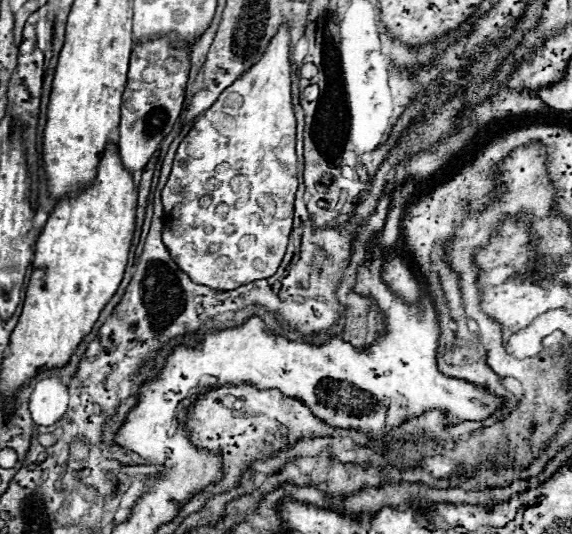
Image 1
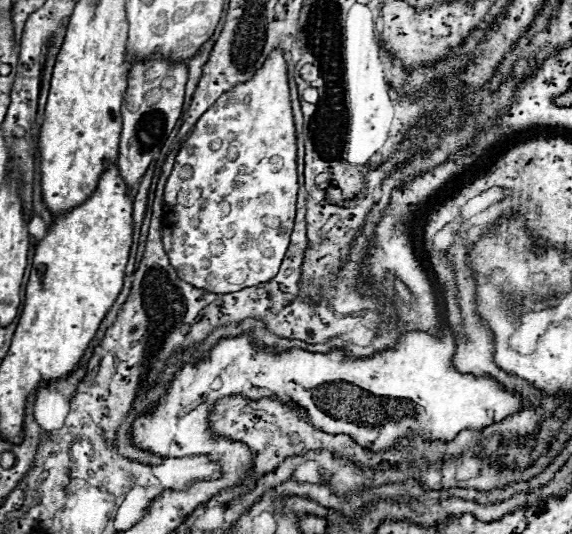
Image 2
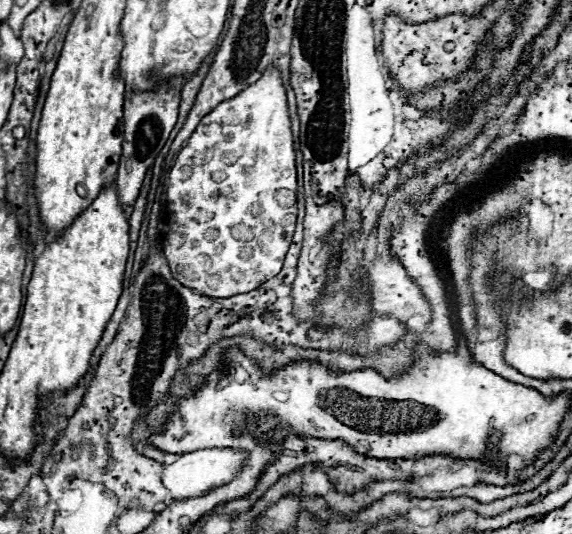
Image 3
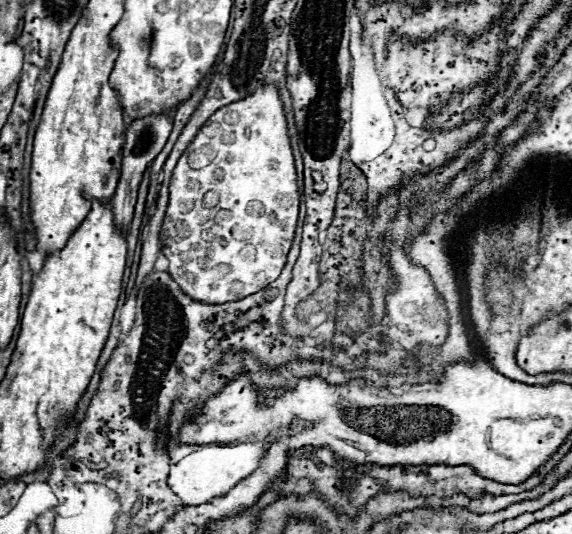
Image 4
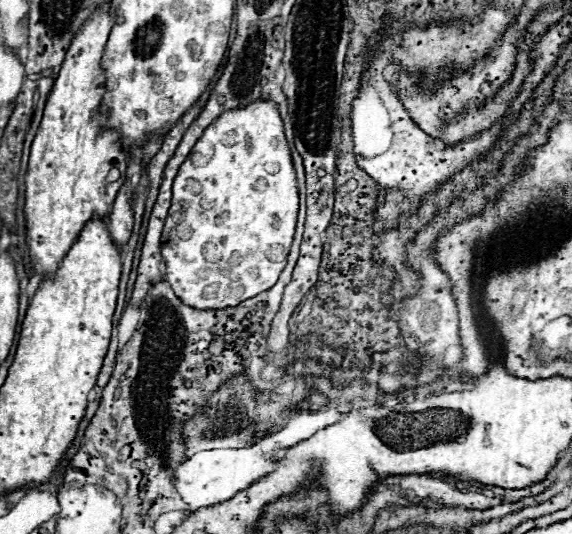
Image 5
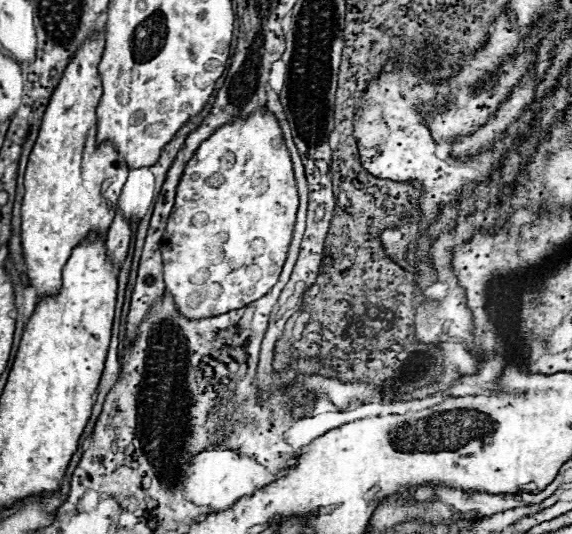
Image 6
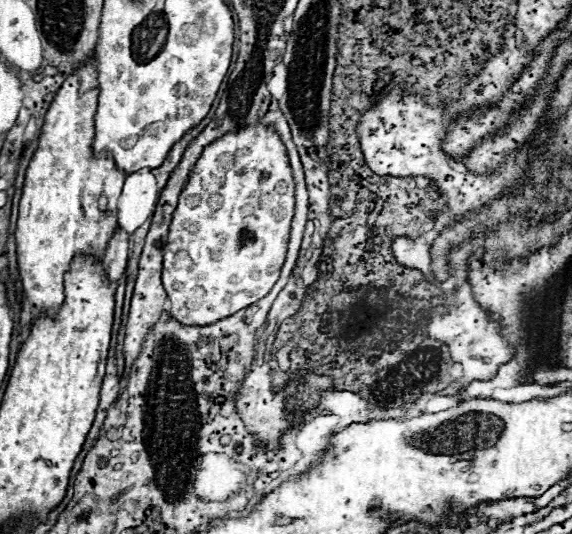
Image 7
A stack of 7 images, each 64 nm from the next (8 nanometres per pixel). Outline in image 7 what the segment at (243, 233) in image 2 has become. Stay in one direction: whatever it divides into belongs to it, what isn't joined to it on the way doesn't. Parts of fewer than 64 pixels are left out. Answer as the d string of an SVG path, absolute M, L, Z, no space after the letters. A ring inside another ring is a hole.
M262 124L256 126L248 126L242 128L238 132L230 132L226 136L222 136L220 140L212 142L210 146L204 148L200 160L196 162L194 170L190 172L190 178L178 198L178 208L174 212L172 224L170 224L170 234L166 238L166 246L164 246L164 270L162 270L162 282L164 288L168 292L170 298L170 314L174 320L178 320L182 326L202 326L202 324L214 324L214 320L222 320L226 316L232 316L234 312L248 308L250 304L258 302L260 298L264 298L272 286L276 284L278 276L280 276L280 268L284 264L284 256L286 256L286 246L288 246L288 236L290 236L290 222L294 216L294 180L292 180L292 170L290 170L290 162L286 156L286 148L280 142L278 134L274 128L266 128Z

